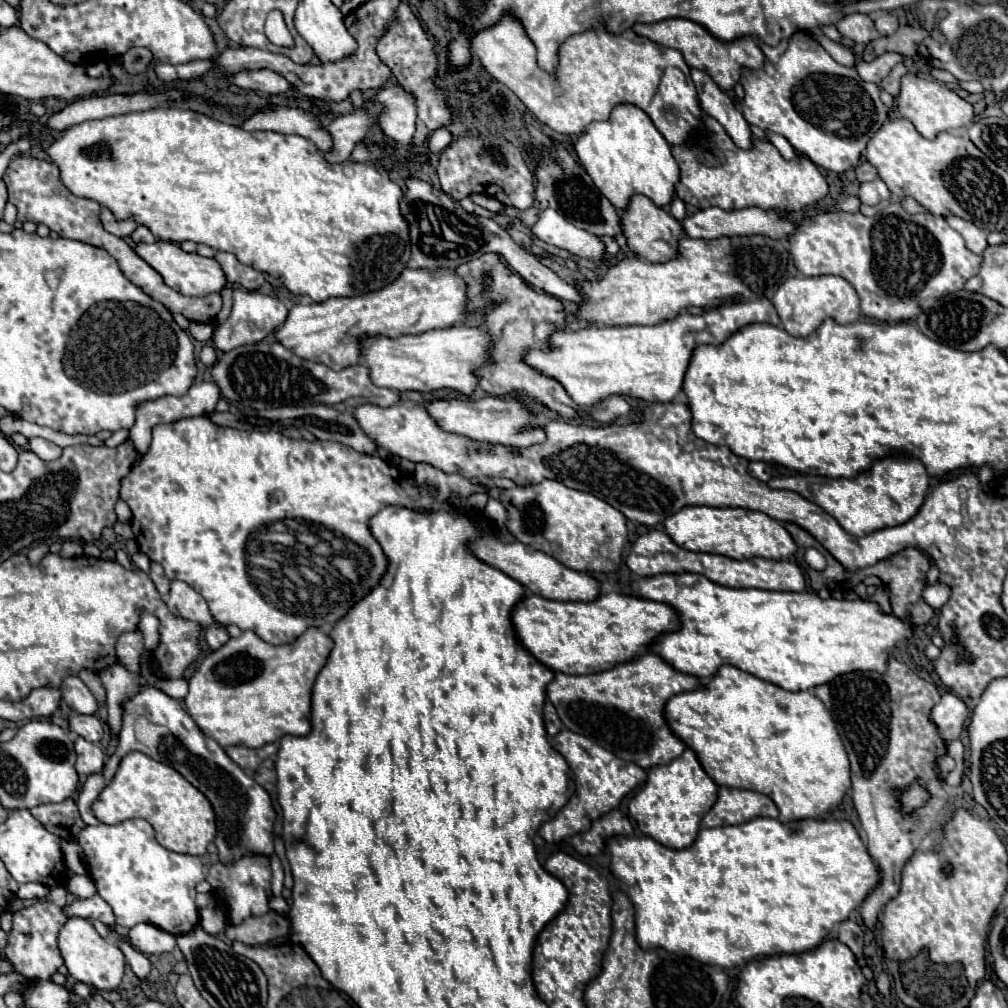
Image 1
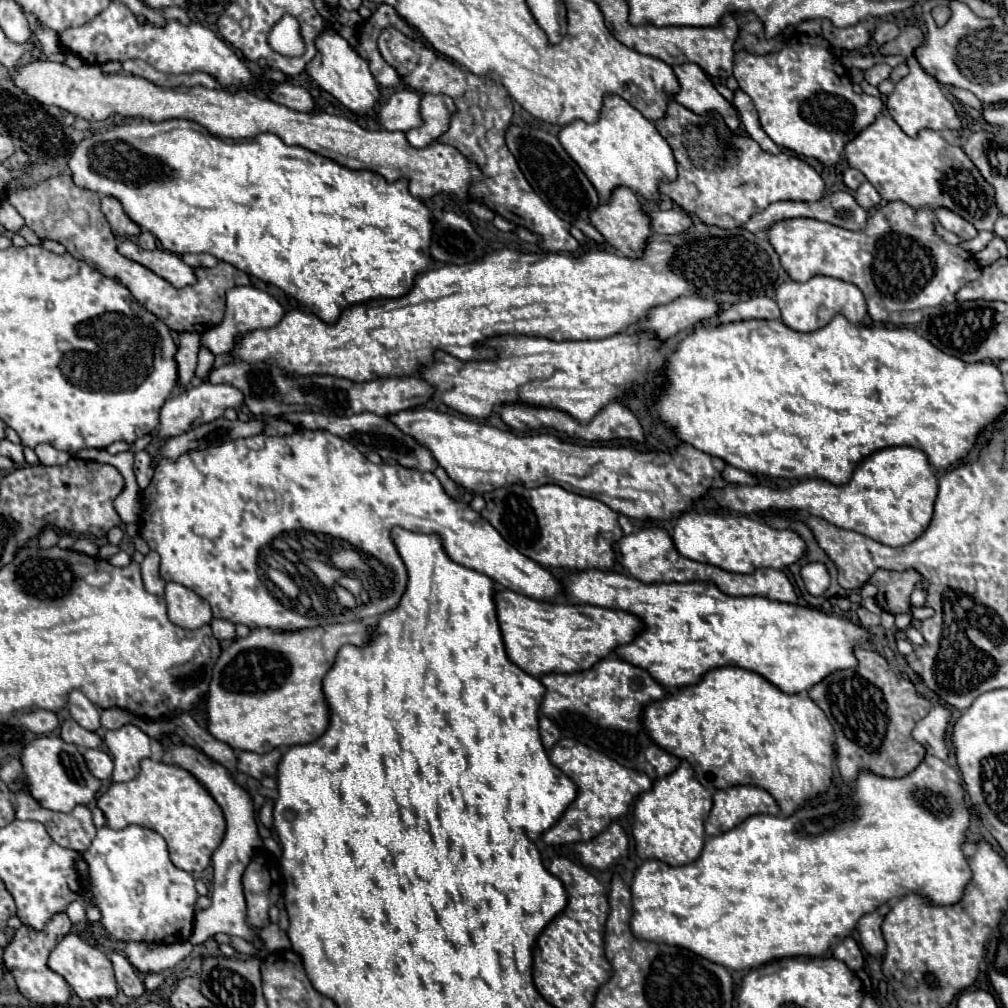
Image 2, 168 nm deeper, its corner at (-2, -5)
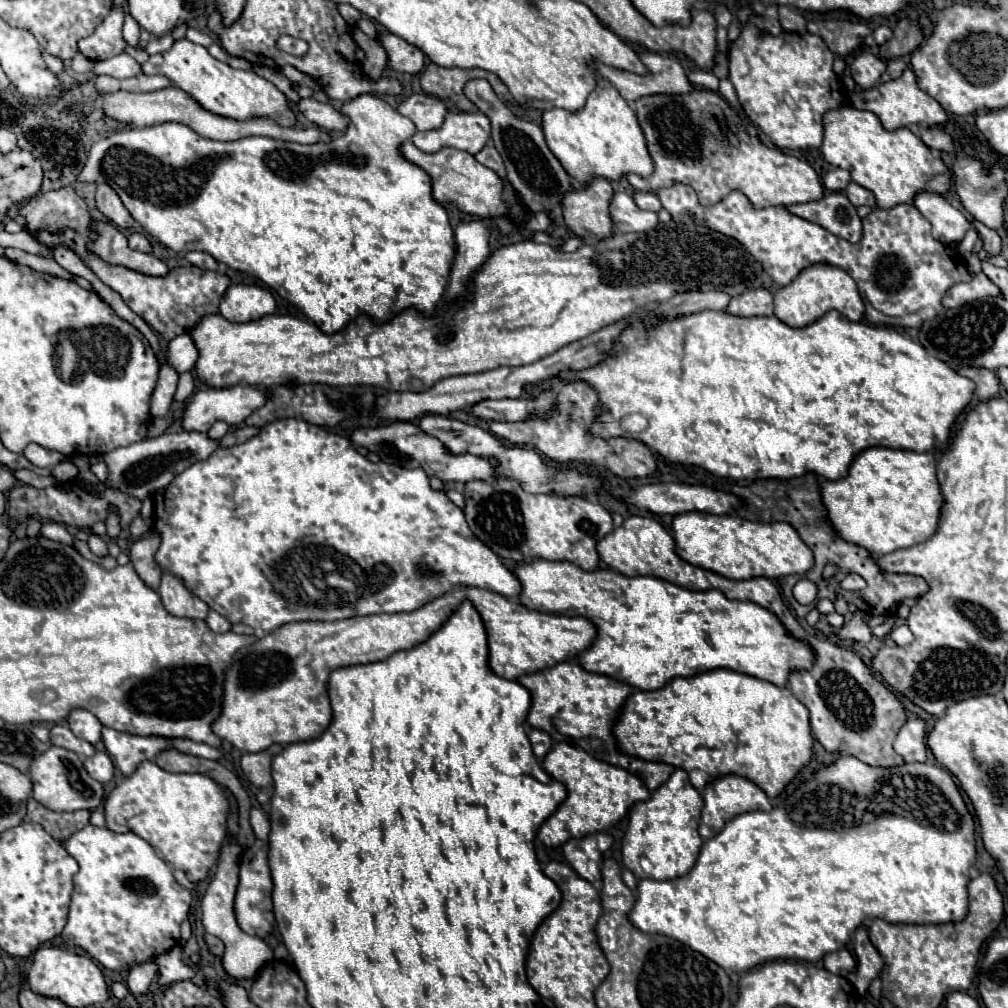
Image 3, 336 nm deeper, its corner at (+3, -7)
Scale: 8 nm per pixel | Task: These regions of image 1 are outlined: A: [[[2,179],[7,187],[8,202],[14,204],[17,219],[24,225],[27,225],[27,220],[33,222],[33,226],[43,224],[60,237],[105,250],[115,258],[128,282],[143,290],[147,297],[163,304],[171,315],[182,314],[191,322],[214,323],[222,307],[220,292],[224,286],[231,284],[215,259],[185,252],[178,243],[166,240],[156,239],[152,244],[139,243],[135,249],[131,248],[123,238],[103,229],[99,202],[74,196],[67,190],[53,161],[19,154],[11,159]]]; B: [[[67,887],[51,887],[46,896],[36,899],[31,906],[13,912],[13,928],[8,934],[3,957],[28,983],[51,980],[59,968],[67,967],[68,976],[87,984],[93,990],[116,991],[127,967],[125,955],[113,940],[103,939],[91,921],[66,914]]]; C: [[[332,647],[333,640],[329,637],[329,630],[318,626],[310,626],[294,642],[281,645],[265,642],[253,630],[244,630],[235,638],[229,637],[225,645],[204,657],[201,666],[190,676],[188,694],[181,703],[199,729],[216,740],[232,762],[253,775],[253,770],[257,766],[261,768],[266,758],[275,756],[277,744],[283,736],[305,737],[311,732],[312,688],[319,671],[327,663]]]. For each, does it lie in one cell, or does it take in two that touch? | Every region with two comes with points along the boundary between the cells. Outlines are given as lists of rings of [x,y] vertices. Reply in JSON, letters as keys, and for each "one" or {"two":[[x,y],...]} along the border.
{"A":{"two":[[135,249],[134,251],[172,289],[192,296],[201,296],[212,291],[219,292]]},"B":{"two":[[70,917],[60,928],[56,939],[56,946],[64,964]]},"C":{"two":[[276,744],[270,742],[257,748],[245,745],[228,745],[224,749]]}}

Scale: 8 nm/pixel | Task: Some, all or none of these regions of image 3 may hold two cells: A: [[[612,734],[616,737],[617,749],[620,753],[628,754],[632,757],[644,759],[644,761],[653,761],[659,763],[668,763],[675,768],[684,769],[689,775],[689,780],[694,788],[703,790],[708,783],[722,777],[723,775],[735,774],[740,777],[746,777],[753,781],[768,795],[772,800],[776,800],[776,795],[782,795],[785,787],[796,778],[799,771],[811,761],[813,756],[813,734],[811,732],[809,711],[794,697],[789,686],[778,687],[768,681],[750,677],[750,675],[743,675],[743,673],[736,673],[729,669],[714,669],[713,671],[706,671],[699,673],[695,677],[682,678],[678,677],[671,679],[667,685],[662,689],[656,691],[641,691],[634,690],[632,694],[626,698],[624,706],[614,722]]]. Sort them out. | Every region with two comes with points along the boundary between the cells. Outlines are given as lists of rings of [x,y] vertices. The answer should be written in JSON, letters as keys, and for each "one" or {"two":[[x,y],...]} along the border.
{"A":"one"}

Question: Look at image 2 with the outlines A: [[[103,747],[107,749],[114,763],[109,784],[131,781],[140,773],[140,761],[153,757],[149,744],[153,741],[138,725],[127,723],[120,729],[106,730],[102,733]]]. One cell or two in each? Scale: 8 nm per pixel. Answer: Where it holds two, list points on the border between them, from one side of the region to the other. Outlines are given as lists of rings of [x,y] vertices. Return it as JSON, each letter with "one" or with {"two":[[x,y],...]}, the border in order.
{"A":"one"}

